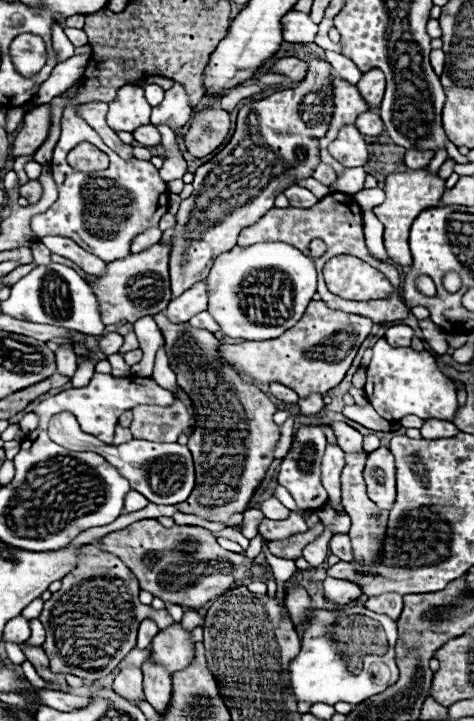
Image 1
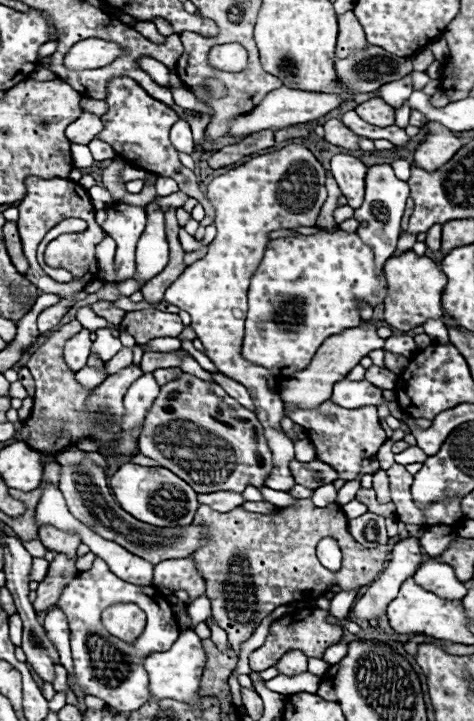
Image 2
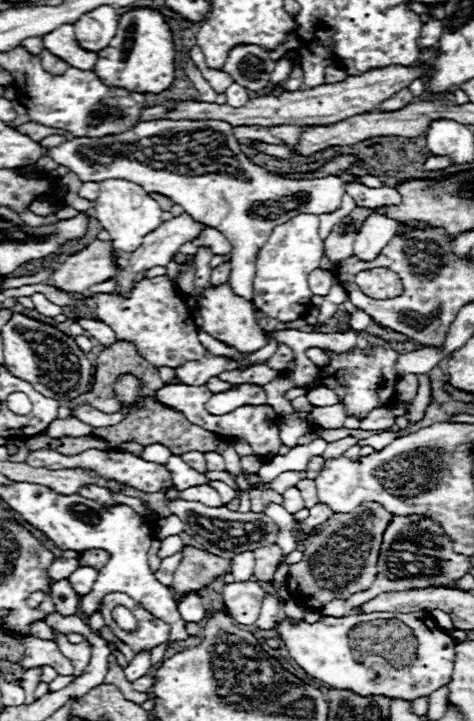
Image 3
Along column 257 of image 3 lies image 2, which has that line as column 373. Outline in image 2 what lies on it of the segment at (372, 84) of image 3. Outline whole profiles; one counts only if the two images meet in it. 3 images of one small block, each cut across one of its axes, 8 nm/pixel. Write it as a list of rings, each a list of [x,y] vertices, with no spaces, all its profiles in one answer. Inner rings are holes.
[[[370,98],[364,104],[360,104],[356,108],[358,116],[362,116],[364,122],[378,126],[378,128],[386,128],[394,124],[394,108],[388,106],[382,98]]]

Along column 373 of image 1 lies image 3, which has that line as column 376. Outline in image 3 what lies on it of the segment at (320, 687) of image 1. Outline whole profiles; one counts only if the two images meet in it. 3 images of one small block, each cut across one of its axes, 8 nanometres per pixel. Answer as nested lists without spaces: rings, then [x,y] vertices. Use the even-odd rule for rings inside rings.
[[[370,612],[352,616],[322,616],[318,624],[280,622],[280,638],[288,654],[312,678],[332,688],[358,692],[360,696],[388,696],[416,700],[428,696],[452,680],[456,642],[438,628],[430,612]]]

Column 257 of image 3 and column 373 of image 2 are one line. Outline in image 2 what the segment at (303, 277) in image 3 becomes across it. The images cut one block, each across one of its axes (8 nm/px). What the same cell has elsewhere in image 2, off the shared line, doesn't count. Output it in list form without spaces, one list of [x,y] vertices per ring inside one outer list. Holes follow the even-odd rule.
[[[339,229],[334,234],[320,232],[314,236],[276,238],[268,244],[264,260],[250,282],[250,290],[248,290],[250,308],[246,318],[242,356],[252,364],[260,364],[268,368],[276,378],[288,378],[294,372],[308,368],[312,356],[328,336],[360,324],[356,298],[364,296],[364,300],[372,300],[376,292],[376,304],[380,304],[384,302],[386,290],[388,286],[384,274],[380,276],[374,274],[372,250],[358,238],[358,234],[348,234]]]

